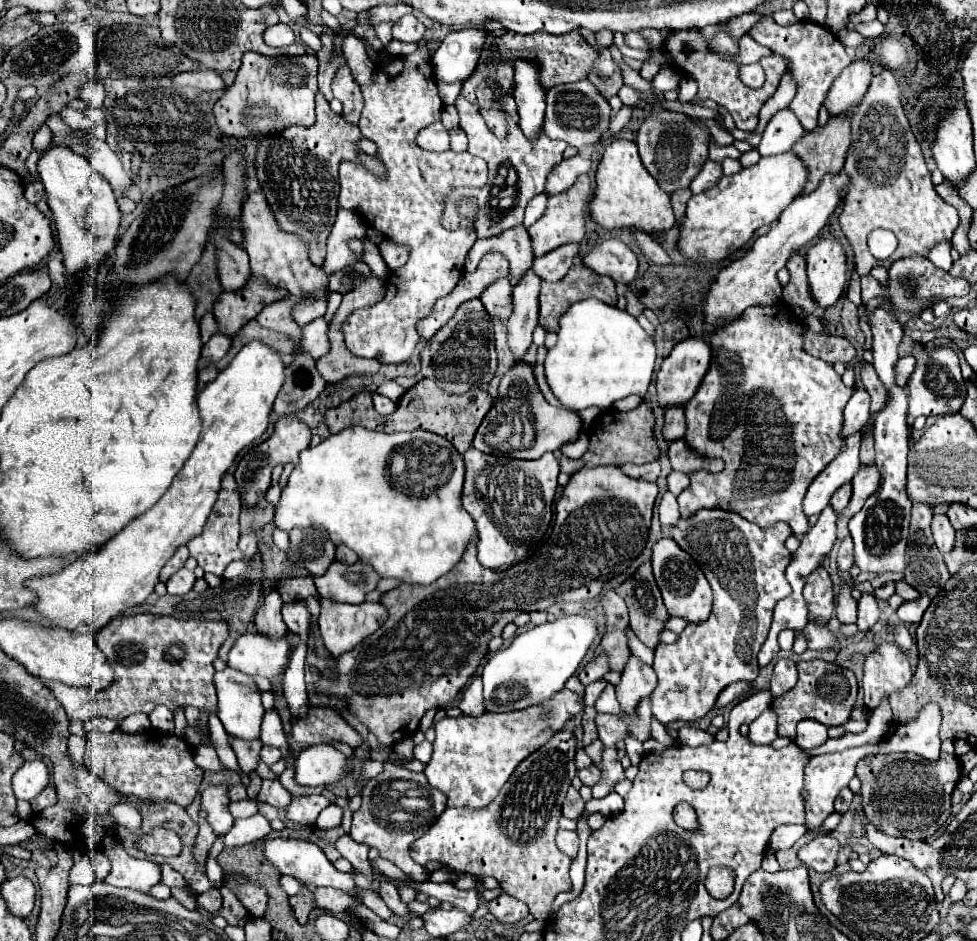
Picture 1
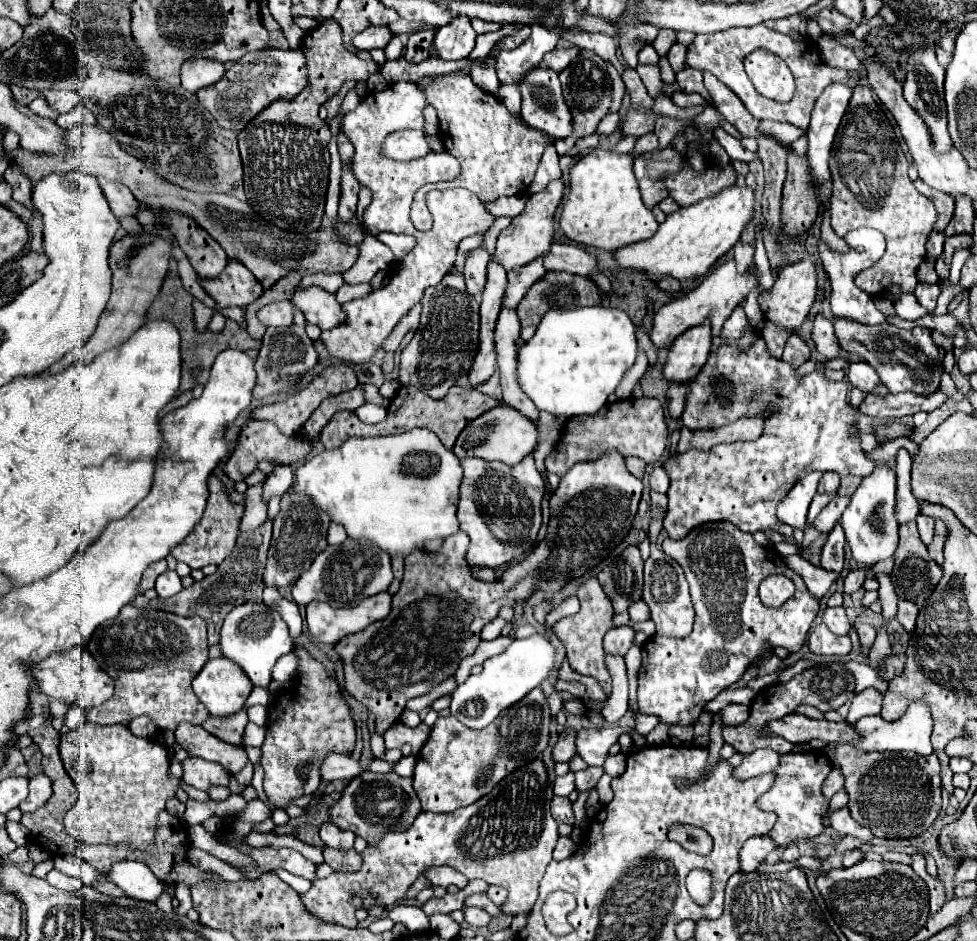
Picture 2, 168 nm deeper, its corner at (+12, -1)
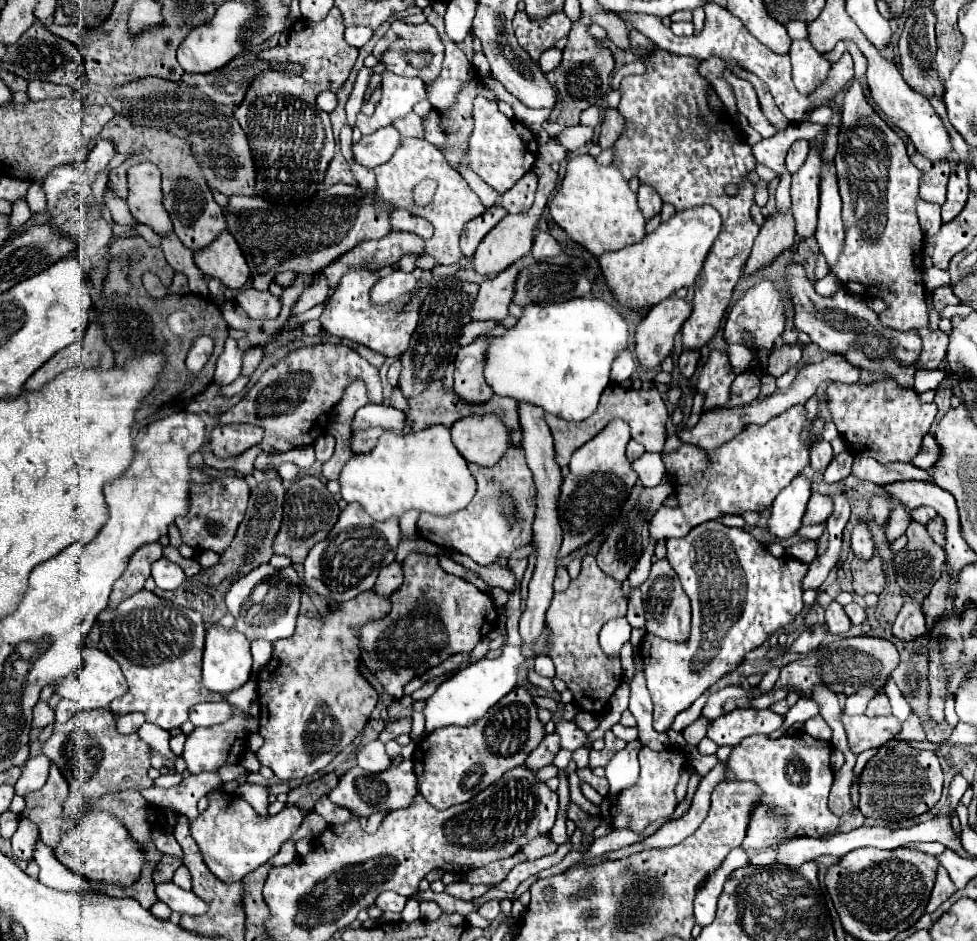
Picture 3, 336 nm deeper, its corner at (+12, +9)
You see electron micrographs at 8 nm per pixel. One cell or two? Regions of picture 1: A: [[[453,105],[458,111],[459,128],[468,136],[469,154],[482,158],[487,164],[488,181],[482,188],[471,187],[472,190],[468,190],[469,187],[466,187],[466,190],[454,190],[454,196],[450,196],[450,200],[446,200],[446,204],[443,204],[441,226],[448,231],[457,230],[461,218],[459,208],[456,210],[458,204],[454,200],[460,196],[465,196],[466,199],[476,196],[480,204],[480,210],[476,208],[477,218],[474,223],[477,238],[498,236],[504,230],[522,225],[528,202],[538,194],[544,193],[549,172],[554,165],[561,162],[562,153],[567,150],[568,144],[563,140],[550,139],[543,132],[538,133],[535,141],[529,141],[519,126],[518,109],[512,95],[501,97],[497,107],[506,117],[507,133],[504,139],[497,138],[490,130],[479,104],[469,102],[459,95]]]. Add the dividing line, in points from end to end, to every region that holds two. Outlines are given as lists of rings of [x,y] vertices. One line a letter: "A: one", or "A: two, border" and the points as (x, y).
A: one

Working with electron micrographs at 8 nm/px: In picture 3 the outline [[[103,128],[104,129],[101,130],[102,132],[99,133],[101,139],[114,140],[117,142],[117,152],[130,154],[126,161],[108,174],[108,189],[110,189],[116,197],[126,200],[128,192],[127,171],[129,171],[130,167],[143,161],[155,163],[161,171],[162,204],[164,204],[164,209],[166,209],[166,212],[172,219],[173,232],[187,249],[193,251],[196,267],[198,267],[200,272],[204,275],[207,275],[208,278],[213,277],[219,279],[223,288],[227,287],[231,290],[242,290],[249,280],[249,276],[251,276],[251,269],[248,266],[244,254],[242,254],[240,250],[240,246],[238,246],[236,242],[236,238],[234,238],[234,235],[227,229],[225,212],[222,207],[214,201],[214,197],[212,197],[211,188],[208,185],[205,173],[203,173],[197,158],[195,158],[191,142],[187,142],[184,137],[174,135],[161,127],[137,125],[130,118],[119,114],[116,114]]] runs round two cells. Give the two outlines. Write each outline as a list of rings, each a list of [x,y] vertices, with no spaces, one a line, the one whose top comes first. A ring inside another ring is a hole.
[[[116,114],[99,133],[101,139],[117,142],[117,152],[130,154],[128,159],[108,174],[107,187],[120,199],[127,198],[127,171],[140,162],[155,163],[161,171],[162,204],[173,223],[177,239],[192,251],[214,242],[227,228],[225,212],[212,197],[205,173],[195,158],[191,142],[157,126],[137,125],[130,118]]]
[[[227,228],[208,247],[193,251],[193,258],[200,272],[219,279],[223,288],[242,290],[251,276],[246,258]]]

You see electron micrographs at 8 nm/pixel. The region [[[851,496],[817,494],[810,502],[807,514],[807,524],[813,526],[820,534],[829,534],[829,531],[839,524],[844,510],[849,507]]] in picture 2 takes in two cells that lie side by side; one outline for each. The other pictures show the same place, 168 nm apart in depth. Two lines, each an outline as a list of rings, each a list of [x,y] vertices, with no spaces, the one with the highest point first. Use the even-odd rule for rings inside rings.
[[[815,495],[810,502],[810,508],[807,514],[807,524],[813,526],[813,523],[816,517],[820,514],[820,511],[822,511],[822,509],[824,509],[824,507],[826,507],[826,505],[828,505],[832,499],[833,495]]]
[[[839,495],[833,496],[833,499],[820,511],[816,517],[813,527],[819,531],[820,534],[829,534],[829,531],[839,524],[839,519],[844,510],[849,507],[851,496]]]

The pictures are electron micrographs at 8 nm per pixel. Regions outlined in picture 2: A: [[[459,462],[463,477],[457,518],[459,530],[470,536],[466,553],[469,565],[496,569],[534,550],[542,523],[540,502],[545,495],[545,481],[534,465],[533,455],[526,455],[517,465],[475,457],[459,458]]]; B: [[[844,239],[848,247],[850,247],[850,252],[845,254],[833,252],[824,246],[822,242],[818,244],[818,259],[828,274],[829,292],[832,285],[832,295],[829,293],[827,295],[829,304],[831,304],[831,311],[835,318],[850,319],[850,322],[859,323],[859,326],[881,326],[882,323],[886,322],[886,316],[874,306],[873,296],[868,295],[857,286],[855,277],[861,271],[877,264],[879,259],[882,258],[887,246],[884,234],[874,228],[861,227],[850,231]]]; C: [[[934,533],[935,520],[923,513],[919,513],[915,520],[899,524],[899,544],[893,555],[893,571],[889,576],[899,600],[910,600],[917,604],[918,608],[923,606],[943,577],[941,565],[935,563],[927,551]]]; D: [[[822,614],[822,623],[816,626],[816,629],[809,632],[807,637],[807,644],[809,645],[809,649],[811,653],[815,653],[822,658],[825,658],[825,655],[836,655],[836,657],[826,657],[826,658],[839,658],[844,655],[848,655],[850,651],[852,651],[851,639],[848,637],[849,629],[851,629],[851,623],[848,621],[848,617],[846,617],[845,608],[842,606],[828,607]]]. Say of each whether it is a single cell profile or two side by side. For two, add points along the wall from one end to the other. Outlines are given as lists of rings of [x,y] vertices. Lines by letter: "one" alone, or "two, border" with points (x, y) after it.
A: one
B: one
C: two, border (915, 519), (918, 537), (926, 546)
D: two, border (822, 622), (836, 634), (847, 634)

